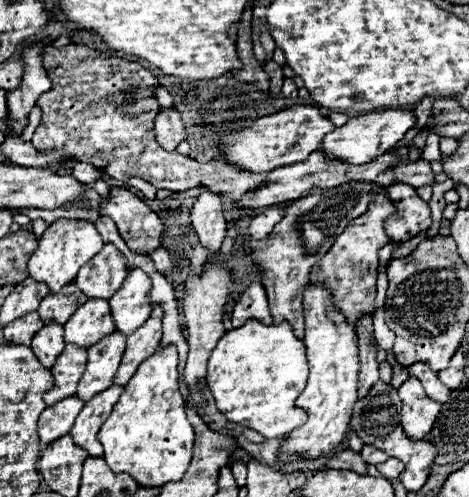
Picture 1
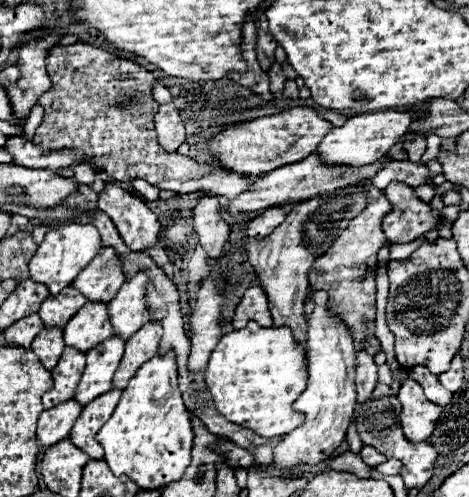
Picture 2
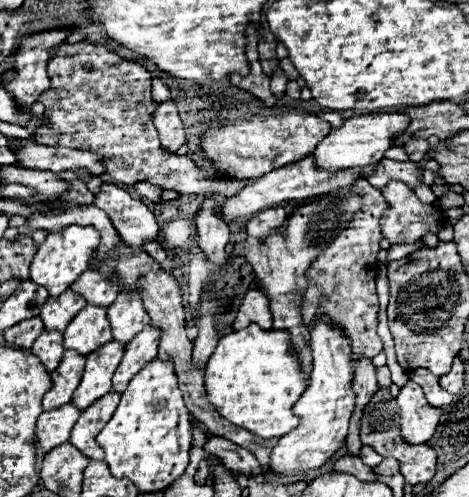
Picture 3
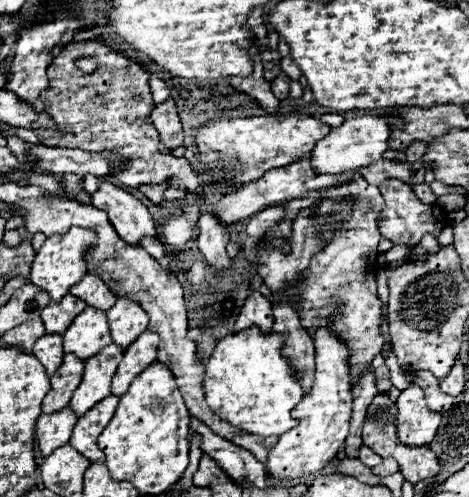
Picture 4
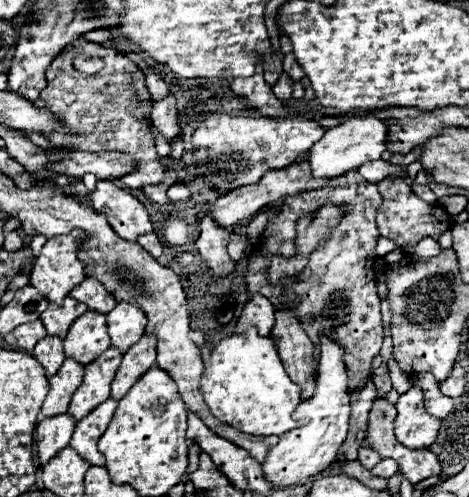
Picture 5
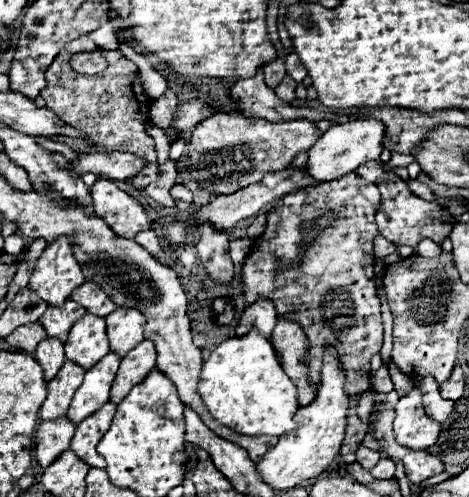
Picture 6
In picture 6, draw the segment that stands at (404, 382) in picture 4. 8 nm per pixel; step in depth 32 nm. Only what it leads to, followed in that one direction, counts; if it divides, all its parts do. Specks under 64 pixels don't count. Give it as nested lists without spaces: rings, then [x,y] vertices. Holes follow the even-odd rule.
[[[390,364],[390,376],[392,376],[392,382],[394,382],[394,390],[398,392],[398,396],[406,396],[408,390],[412,390],[416,384],[410,376],[404,376],[396,364]]]

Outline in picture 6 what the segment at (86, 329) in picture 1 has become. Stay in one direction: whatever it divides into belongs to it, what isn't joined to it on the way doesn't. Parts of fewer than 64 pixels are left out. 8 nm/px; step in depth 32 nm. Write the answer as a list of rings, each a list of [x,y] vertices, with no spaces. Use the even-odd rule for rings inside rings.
[[[86,314],[72,326],[72,332],[68,334],[68,342],[64,348],[66,358],[70,362],[82,366],[84,370],[92,368],[92,364],[96,364],[110,352],[106,322],[98,316]]]

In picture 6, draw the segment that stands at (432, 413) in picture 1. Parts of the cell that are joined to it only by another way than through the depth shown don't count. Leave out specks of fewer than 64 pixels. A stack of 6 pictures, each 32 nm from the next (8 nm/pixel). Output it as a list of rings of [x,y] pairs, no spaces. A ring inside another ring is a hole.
[[[414,388],[408,396],[400,398],[394,418],[394,438],[398,444],[412,450],[426,450],[436,444],[438,434],[440,424],[424,414],[418,388]]]

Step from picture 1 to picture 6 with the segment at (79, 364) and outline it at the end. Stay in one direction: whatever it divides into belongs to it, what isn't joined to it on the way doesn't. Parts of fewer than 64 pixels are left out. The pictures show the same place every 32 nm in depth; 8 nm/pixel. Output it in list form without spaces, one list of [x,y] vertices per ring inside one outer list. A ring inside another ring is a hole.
[[[70,360],[64,362],[60,372],[56,374],[56,380],[48,382],[48,396],[40,408],[42,420],[56,420],[60,416],[66,416],[72,396],[80,388],[84,374],[84,368],[70,364]]]

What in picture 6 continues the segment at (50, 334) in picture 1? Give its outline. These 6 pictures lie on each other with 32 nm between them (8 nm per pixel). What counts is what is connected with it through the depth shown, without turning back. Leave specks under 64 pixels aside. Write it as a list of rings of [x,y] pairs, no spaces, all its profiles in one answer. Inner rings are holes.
[[[48,338],[48,340],[40,342],[34,356],[36,356],[36,360],[40,362],[40,366],[44,370],[44,380],[46,382],[52,380],[58,374],[60,366],[66,362],[64,344],[60,340],[56,340],[56,338]]]

